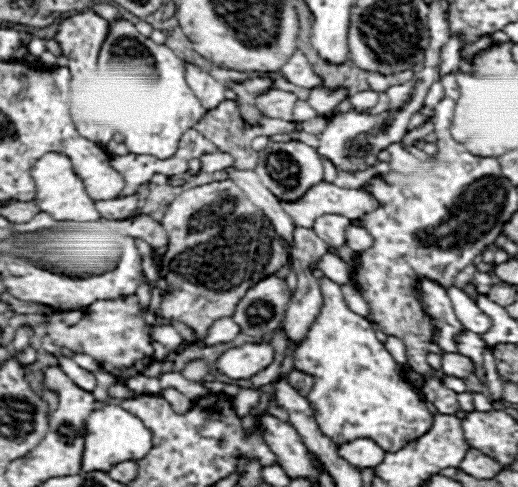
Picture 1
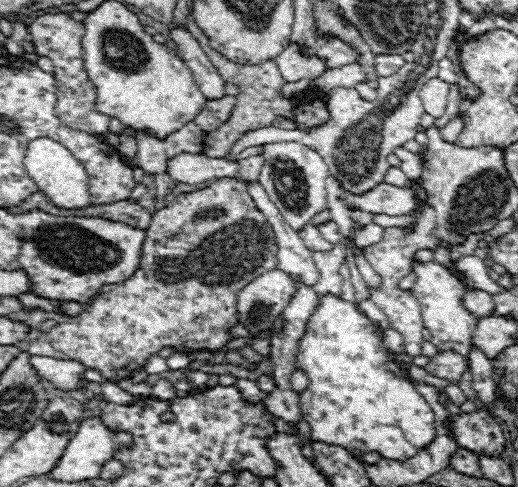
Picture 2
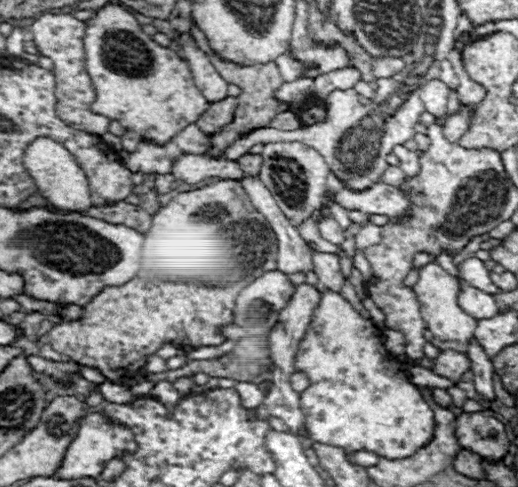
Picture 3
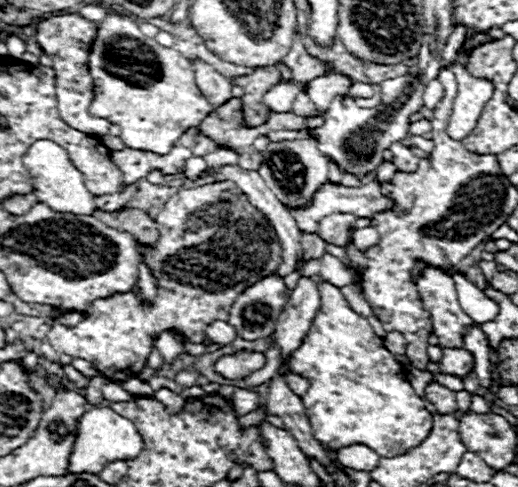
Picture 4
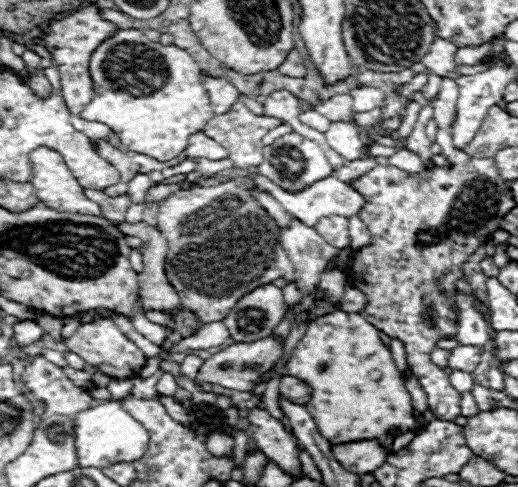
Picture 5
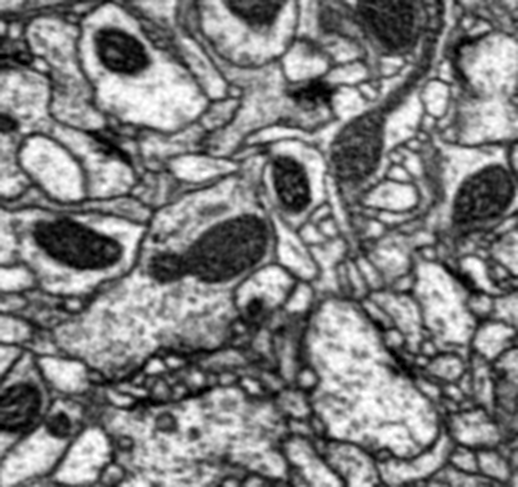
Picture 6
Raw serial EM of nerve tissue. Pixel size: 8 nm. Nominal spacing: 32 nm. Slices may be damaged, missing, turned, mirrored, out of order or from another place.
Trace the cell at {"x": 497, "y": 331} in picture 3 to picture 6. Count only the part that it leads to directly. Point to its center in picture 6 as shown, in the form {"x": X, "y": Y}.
{"x": 493, "y": 340}

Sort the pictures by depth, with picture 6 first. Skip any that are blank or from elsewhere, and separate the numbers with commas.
6, 2, 3, 4, 1, 5

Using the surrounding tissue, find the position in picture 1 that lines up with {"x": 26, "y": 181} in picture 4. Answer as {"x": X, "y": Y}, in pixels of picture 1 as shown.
{"x": 30, "y": 193}

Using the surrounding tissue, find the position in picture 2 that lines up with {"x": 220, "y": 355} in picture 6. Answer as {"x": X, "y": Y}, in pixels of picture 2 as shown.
{"x": 222, "y": 356}

